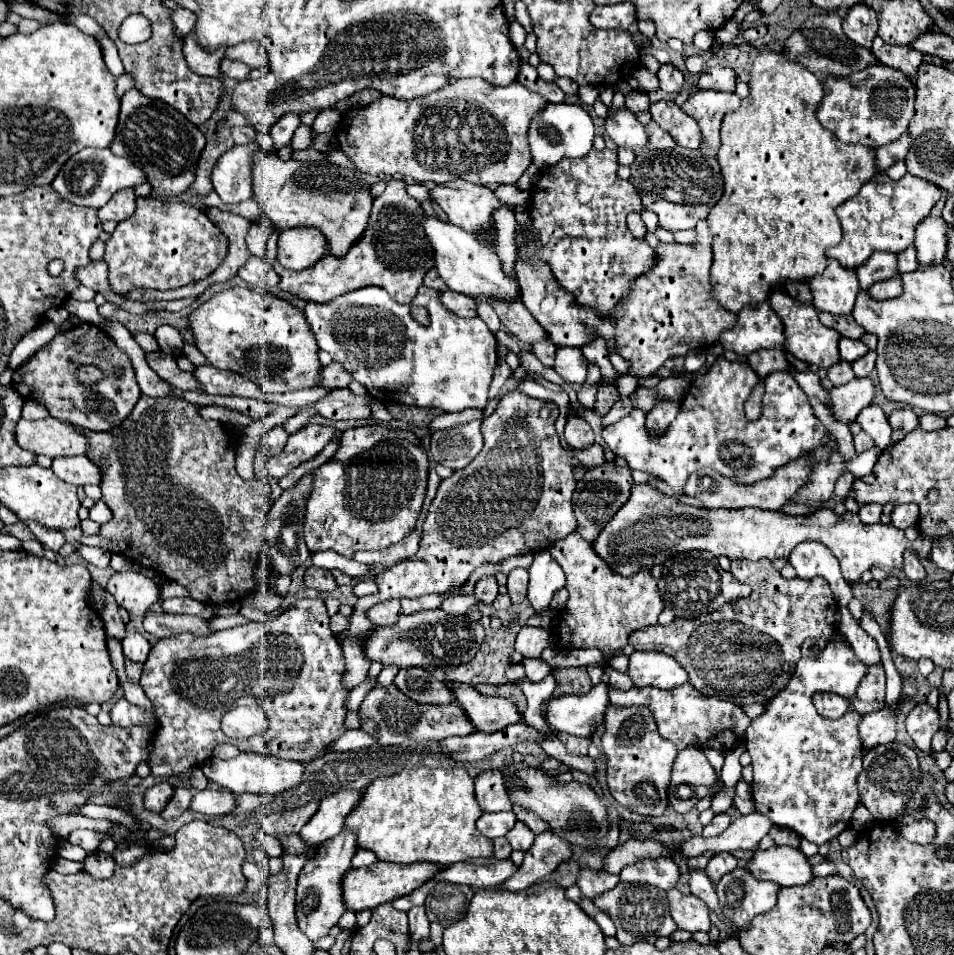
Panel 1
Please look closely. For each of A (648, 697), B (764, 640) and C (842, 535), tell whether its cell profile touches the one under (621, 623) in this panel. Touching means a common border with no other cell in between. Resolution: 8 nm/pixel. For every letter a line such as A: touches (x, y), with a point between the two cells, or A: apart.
A: apart
B: touches (638, 629)
C: touches (611, 568)

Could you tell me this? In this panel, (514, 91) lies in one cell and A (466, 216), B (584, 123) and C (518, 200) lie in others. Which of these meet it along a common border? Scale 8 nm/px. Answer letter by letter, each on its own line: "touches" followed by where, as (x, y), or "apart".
A: touches (459, 179)
B: touches (528, 131)
C: touches (506, 183)

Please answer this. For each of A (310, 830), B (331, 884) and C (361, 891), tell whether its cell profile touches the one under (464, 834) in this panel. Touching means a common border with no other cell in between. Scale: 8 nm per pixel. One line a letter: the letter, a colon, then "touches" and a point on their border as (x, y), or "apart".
A: touches (352, 809)
B: touches (356, 835)
C: touches (410, 863)

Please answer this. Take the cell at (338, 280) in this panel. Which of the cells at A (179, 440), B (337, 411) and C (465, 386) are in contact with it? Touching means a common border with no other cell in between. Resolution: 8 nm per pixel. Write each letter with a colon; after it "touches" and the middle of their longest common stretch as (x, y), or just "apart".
A: apart
B: apart
C: touches (366, 287)

